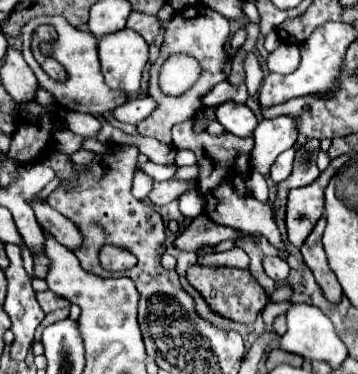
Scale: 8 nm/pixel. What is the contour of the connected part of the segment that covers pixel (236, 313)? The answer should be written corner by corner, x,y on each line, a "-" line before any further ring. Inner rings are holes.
194,265
186,271
188,283
204,297
208,307
218,313
220,317
250,325
258,317
258,313
266,307
268,297
266,291
258,285
258,281
252,277
250,271
246,269
236,269
236,267
202,267

